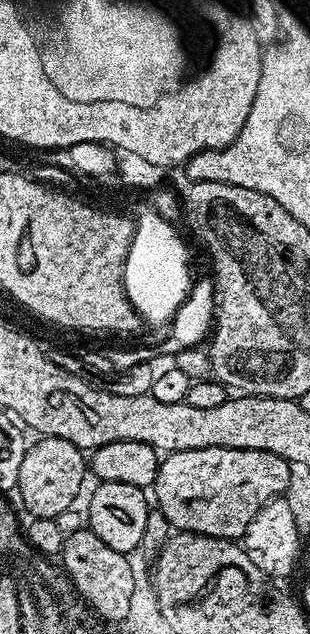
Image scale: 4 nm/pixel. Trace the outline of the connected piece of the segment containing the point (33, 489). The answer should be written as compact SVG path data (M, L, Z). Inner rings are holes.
M45 436L37 439L37 444L25 451L20 467L18 493L29 517L52 519L76 504L76 495L80 492L80 483L86 476L86 456L78 446L69 440Z

